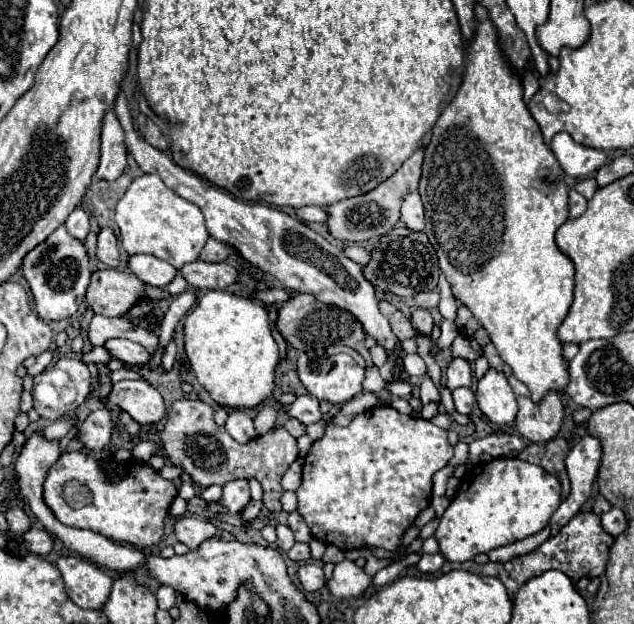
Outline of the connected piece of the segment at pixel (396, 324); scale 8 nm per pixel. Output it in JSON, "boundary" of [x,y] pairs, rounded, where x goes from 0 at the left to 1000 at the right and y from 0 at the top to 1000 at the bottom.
{"boundary":[[[599,484],[599,500],[612,510],[615,522],[618,522],[618,532],[631,542],[631,545],[644,545],[644,542],[653,542],[653,529],[644,516],[644,510],[637,506],[637,500],[631,500],[625,490],[618,490],[615,484]]]}

